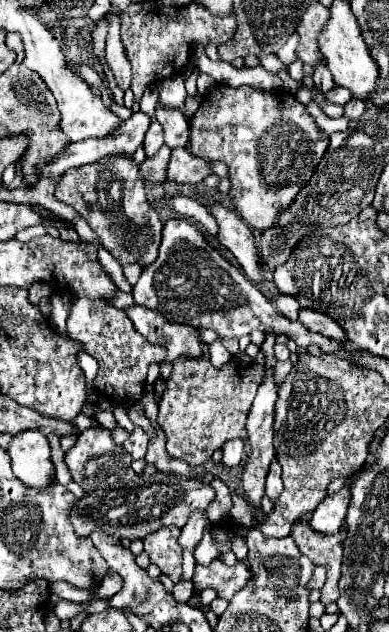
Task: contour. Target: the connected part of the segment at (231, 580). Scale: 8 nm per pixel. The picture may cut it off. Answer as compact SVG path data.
M215 559L211 565L195 565L193 585L197 589L213 587L221 599L231 601L231 597L243 589L251 581L251 571L245 563L237 563L233 567L223 565L219 559Z

